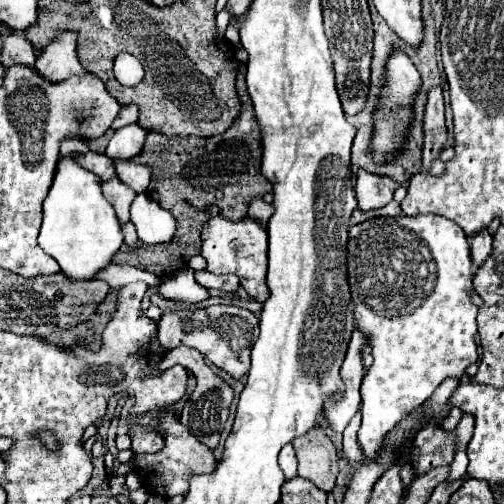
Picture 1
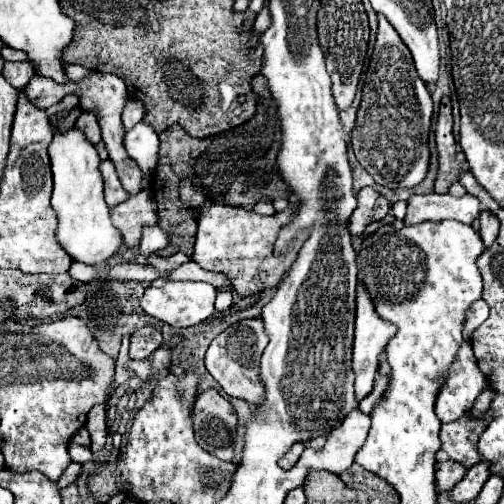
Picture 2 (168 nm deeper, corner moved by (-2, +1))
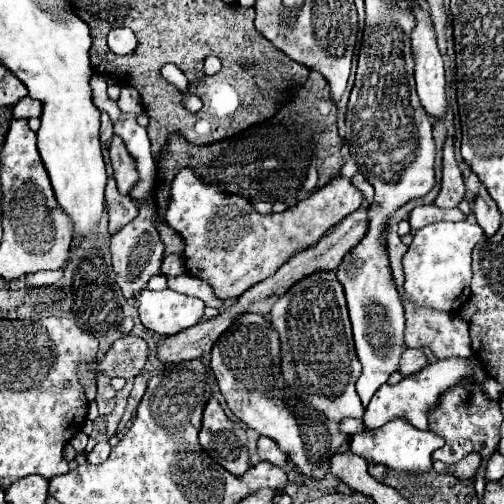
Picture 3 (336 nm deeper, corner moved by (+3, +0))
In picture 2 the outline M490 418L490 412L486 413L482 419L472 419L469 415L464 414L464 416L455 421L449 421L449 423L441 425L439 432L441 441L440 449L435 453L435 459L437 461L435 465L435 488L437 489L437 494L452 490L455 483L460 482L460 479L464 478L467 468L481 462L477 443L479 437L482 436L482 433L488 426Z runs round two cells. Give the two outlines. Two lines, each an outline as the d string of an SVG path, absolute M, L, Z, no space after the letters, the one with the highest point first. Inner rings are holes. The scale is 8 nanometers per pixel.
M490 412L482 419L472 419L464 414L455 421L441 425L439 432L441 444L438 452L435 453L436 461L454 461L466 468L481 462L477 443L488 426L490 418Z
M454 461L436 462L435 465L435 488L437 494L449 492L455 483L460 482L467 473L467 468Z

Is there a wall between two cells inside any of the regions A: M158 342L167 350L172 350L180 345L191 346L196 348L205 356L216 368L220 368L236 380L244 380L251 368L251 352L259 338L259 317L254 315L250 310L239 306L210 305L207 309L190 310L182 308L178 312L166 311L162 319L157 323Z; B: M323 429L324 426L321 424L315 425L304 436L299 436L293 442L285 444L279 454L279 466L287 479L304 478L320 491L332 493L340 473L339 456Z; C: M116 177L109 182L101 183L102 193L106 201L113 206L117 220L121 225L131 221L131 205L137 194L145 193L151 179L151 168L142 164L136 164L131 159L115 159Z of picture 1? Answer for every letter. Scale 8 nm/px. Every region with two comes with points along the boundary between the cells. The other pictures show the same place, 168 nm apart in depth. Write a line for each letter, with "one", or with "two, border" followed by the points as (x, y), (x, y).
A: one
B: two, border (291, 443), (296, 458), (297, 476)
C: two, border (116, 176), (121, 182), (131, 187), (137, 193)

